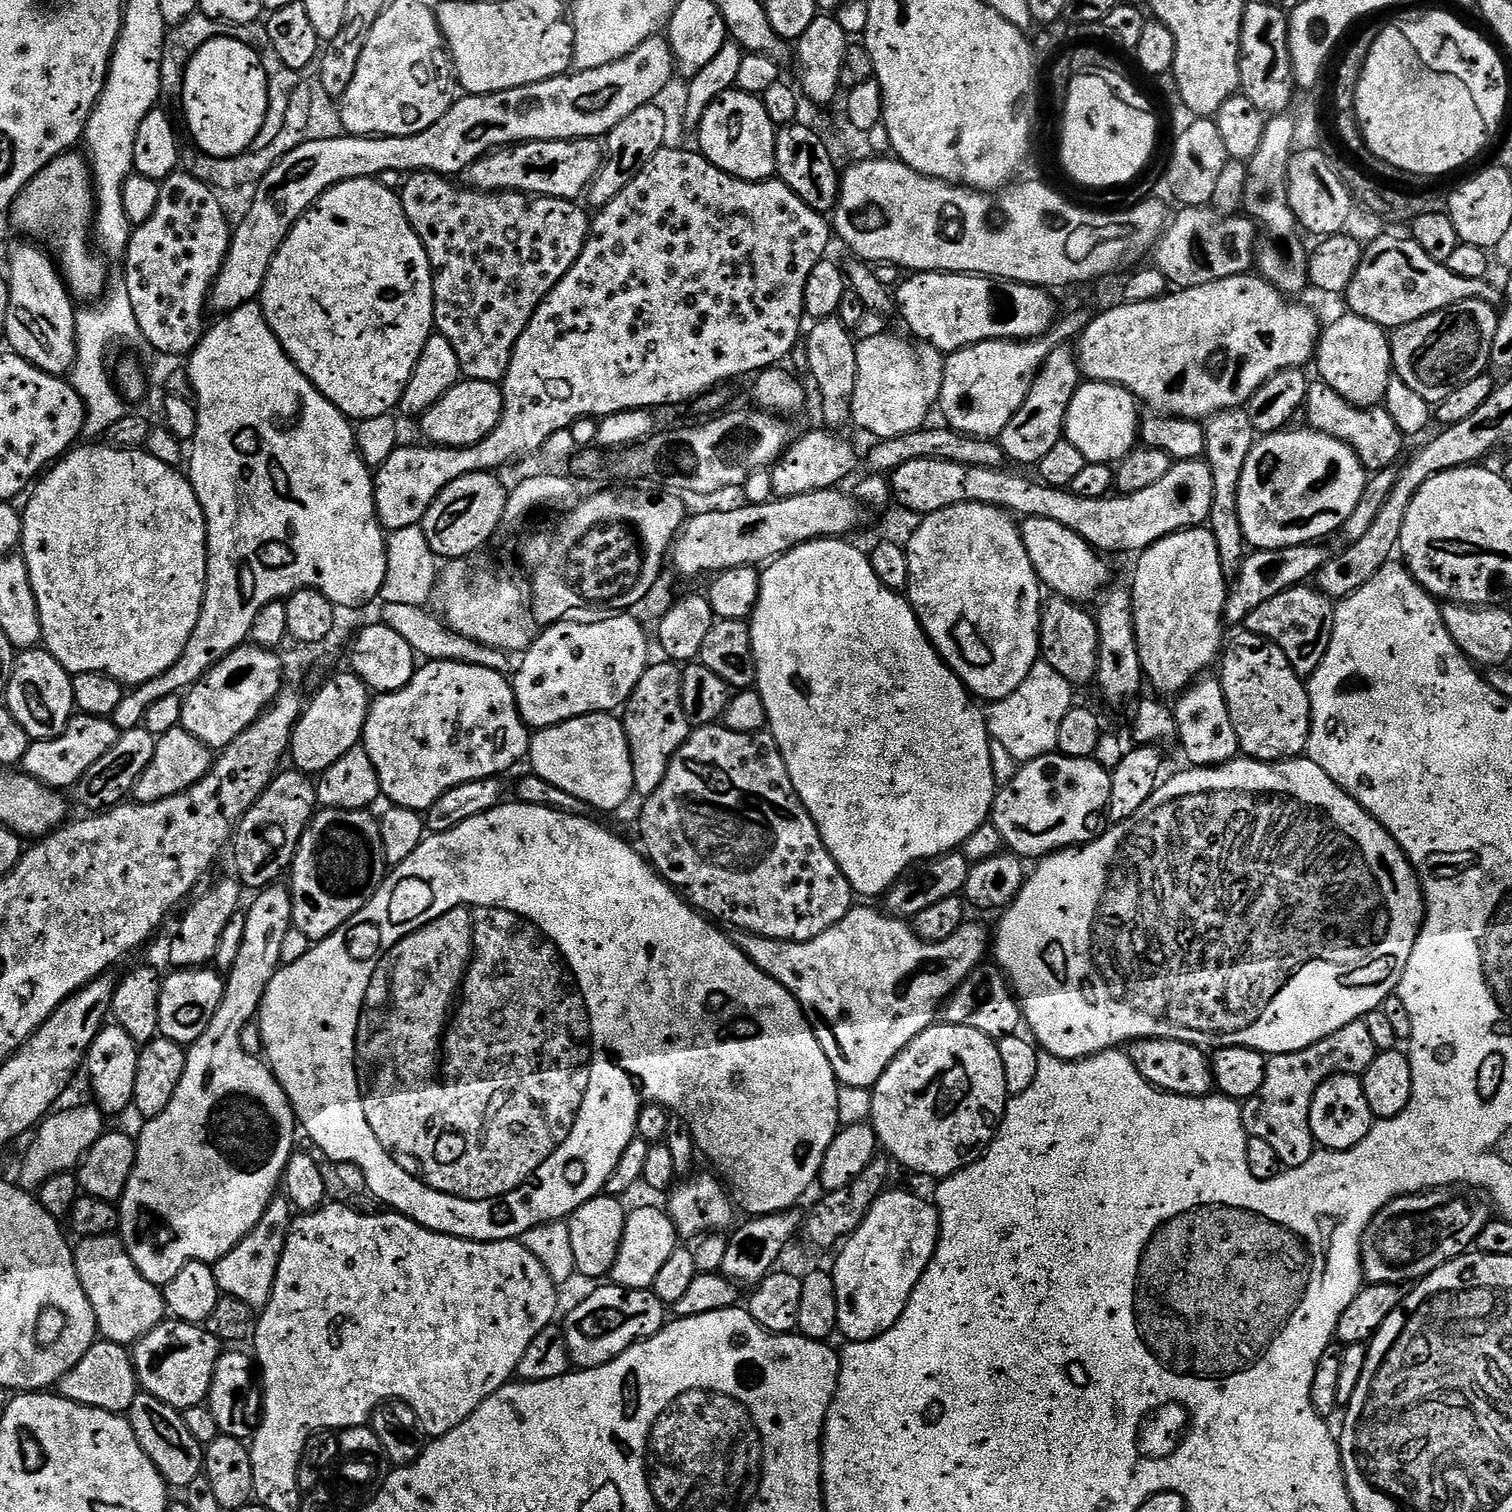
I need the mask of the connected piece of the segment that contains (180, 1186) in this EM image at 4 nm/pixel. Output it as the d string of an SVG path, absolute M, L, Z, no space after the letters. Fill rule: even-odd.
M269 886L263 889L257 901L254 902L254 906L246 909L246 916L248 917L244 920L244 933L240 936L240 949L236 952L236 961L233 962L232 969L226 972L222 1002L214 1014L214 1018L210 1018L210 1026L187 1049L186 1070L182 1074L182 1082L178 1082L178 1090L174 1090L174 1098L170 1102L170 1106L166 1106L166 1110L161 1116L149 1120L143 1125L145 1127L144 1133L138 1136L136 1146L136 1165L130 1174L124 1195L118 1201L120 1213L118 1235L124 1242L124 1249L130 1254L134 1266L138 1266L142 1278L161 1286L170 1283L174 1274L178 1274L178 1270L182 1270L182 1266L186 1266L192 1260L215 1265L216 1261L226 1254L230 1254L230 1250L234 1250L234 1246L238 1246L238 1242L242 1242L242 1238L246 1238L246 1234L250 1234L250 1230L254 1230L254 1226L258 1226L258 1218L262 1218L262 1214L266 1214L266 1206L270 1206L273 1196L277 1195L278 1189L281 1187L284 1171L294 1151L292 1143L296 1140L296 1132L298 1133L298 1121L295 1112L292 1111L292 1104L288 1101L288 1095L284 1093L284 1087L276 1081L276 1075L261 1057L251 1056L246 1054L246 1050L242 1050L242 1034L240 1033L246 1025L257 1019L264 991L267 990L268 983L271 982L274 974L281 967L282 941L285 940L289 930L293 928L292 893L287 887L280 887Z

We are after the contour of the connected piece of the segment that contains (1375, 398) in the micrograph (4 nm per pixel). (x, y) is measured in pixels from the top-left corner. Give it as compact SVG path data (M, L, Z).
M1343 314L1320 333L1314 365L1320 371L1319 379L1330 385L1358 408L1371 410L1383 401L1388 383L1394 378L1392 341L1389 333L1361 316Z

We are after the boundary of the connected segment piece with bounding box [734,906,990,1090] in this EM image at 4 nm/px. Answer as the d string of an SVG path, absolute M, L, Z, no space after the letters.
M853 906L846 918L818 938L796 944L792 940L771 940L737 931L736 945L748 955L753 964L763 970L791 994L803 1008L814 1034L830 1058L837 1081L845 1088L873 1089L894 1058L918 1034L937 1023L944 1001L964 979L985 963L990 952L990 936L980 924L965 922L957 932L942 942L931 944L923 940L907 919L897 918L876 908Z

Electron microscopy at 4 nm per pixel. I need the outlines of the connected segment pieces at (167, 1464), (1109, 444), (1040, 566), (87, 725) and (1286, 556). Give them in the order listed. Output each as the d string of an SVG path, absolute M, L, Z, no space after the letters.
M141 1391L140 1395L134 1398L126 1419L130 1422L142 1450L146 1450L150 1462L154 1462L158 1474L162 1474L169 1489L188 1488L194 1478L201 1476L204 1471L205 1445L200 1444L194 1434L190 1434L181 1409L166 1406L162 1398L154 1398L149 1392Z
M1081 383L1068 407L1068 417L1064 419L1065 437L1082 450L1089 464L1111 465L1119 462L1138 444L1142 415L1136 407L1136 397L1119 384Z
M1029 516L1023 521L1022 535L1041 585L1045 589L1053 588L1051 591L1055 595L1066 600L1088 602L1084 600L1091 601L1109 583L1108 564L1103 560L1105 557L1074 530L1050 518Z
M83 714L73 715L71 722L66 726L66 730L61 736L56 736L52 740L32 740L29 743L26 754L22 761L22 771L25 776L32 776L36 780L41 780L51 788L57 790L71 789L118 742L120 729L116 727L111 719L103 716L86 716Z
M1313 542L1285 548L1262 548L1249 551L1245 555L1239 575L1231 585L1228 602L1224 605L1223 619L1229 625L1230 623L1243 625L1244 619L1254 610L1258 610L1262 602L1274 598L1274 594L1282 594L1282 590L1295 588L1298 584L1311 581L1320 571L1320 567L1330 559L1330 552L1327 552L1324 546L1323 543Z

